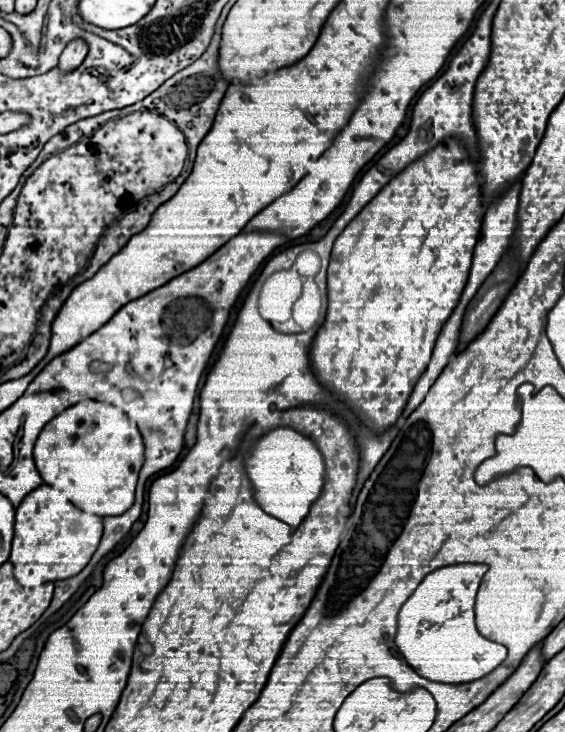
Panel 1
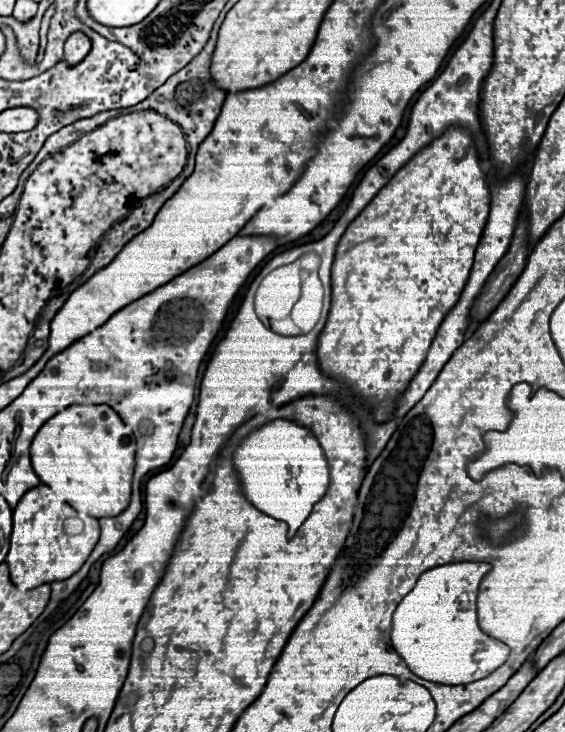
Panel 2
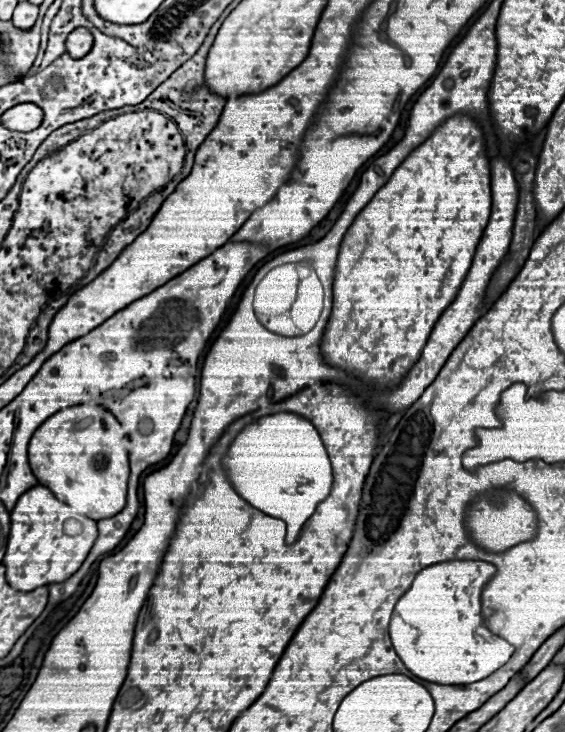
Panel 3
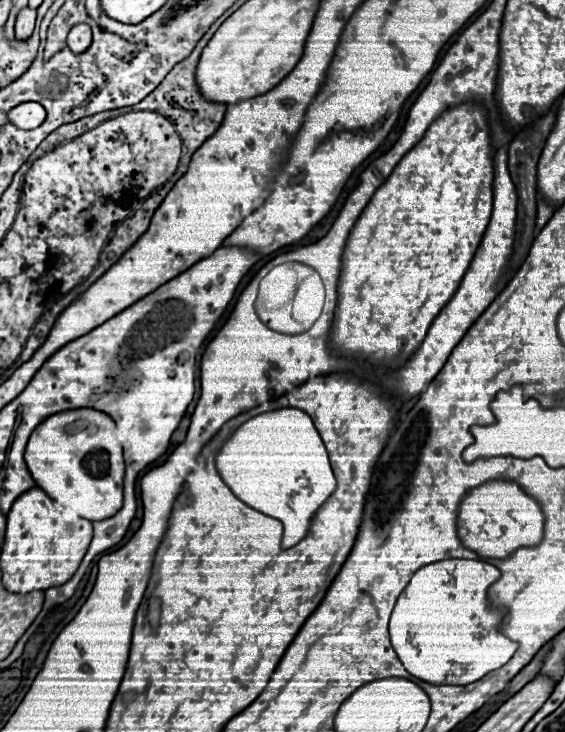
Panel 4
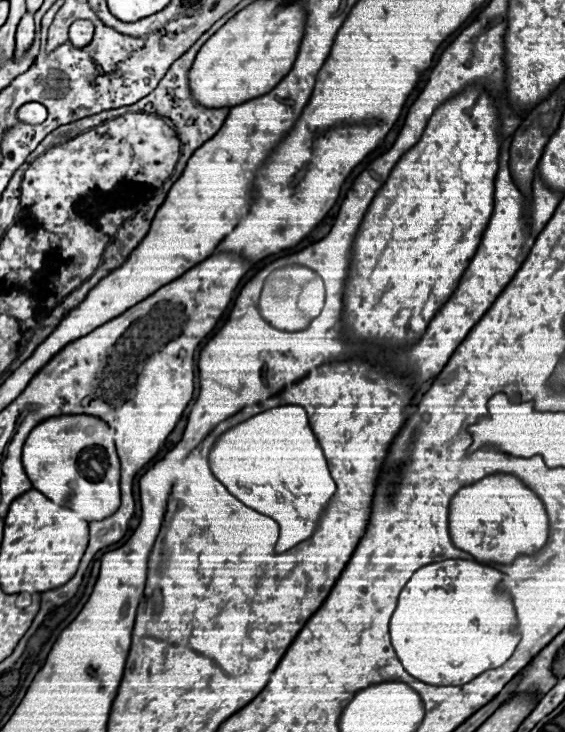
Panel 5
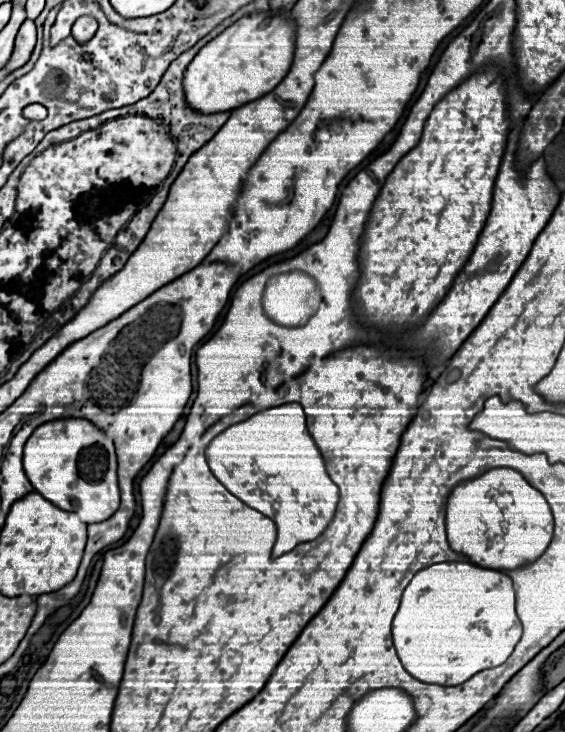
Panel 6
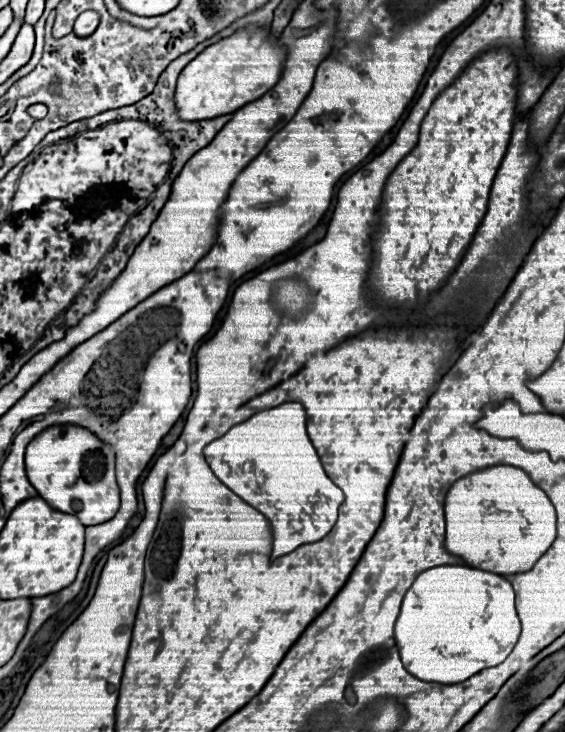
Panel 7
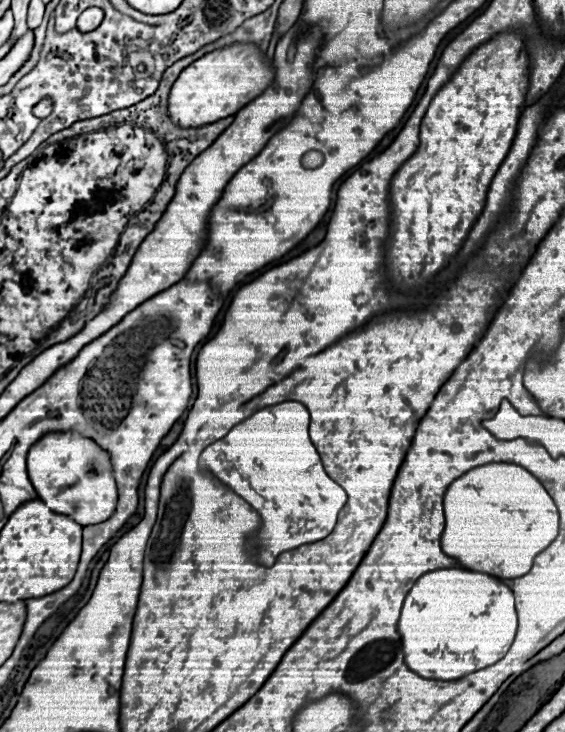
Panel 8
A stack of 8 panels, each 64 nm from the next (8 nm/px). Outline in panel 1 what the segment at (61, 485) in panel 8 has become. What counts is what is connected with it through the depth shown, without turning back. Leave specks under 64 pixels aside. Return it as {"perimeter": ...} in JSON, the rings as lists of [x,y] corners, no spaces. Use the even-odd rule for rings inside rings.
{"perimeter":[[[88,400],[66,408],[46,424],[34,446],[34,460],[44,484],[68,494],[86,514],[120,516],[134,504],[144,452],[142,434],[124,412],[106,412],[104,402]]]}

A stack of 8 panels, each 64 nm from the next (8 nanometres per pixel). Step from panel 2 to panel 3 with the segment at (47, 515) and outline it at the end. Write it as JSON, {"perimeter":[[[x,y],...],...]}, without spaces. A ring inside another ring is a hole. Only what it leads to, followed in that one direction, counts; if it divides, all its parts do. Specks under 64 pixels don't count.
{"perimeter":[[[34,486],[32,490],[24,492],[10,512],[12,520],[12,534],[8,534],[8,546],[6,556],[2,564],[6,566],[6,580],[14,590],[30,592],[40,586],[48,586],[54,582],[64,582],[72,572],[76,572],[82,562],[86,560],[96,536],[96,520],[80,514],[72,514],[70,508],[44,486]],[[68,518],[78,518],[84,524],[84,530],[76,536],[66,536],[62,530],[62,524]]]}

